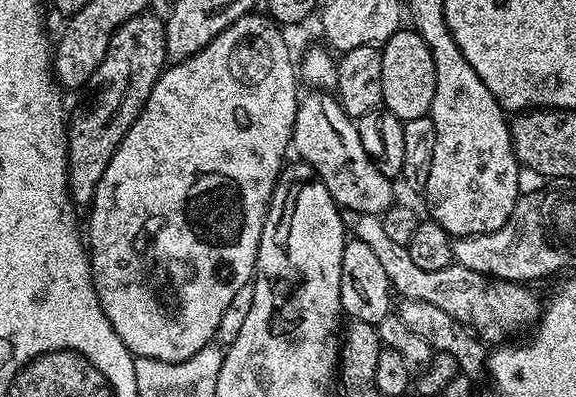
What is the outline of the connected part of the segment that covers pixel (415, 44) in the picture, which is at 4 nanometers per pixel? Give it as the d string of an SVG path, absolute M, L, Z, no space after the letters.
M401 28L382 43L382 103L383 109L398 116L403 123L425 117L434 104L436 91L436 65L434 56L411 28Z

